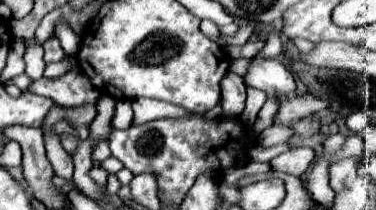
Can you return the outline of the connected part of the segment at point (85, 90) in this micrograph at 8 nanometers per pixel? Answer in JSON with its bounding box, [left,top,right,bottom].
[29,71,99,107]

